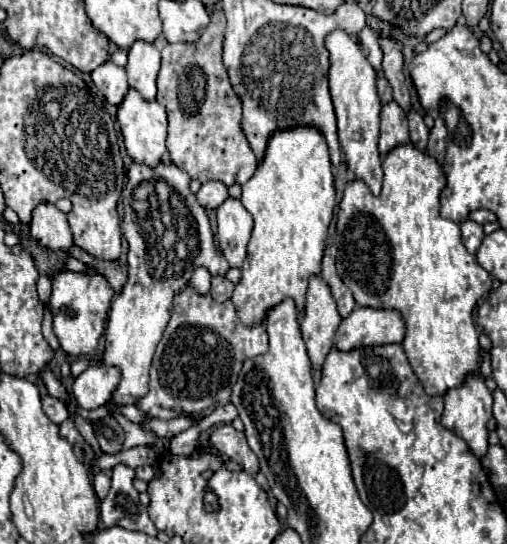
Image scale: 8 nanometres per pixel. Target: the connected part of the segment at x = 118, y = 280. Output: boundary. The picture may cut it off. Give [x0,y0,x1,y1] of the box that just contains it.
[70,245,127,294]

